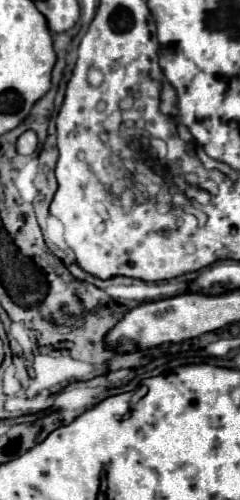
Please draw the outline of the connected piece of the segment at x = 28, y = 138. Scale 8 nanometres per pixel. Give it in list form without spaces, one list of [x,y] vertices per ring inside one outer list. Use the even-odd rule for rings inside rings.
[[[27,130],[17,140],[17,152],[19,154],[33,154],[37,150],[37,134],[33,130]]]

